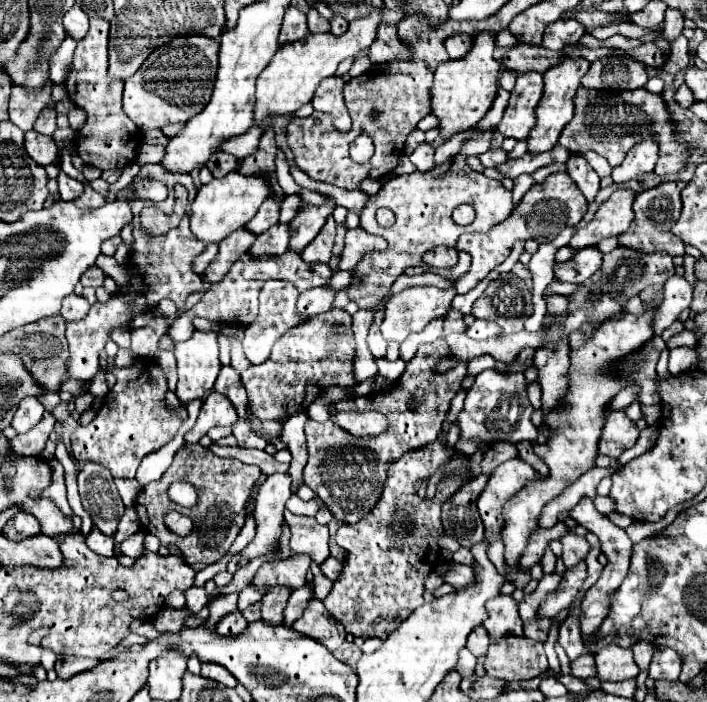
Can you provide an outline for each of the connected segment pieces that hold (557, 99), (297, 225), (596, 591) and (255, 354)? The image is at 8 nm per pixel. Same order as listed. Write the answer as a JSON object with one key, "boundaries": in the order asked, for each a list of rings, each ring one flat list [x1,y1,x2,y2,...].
{"boundaries":[[[579,57,579,59,563,59,563,63,555,65,553,69,547,69,547,73,543,73,545,77,545,91,543,91,543,99,537,105,537,125,535,129,529,133,527,143,529,143,529,151,531,153,541,153,541,151,549,151,557,145,559,133,563,131,563,127,573,119,573,99,575,93,581,85,581,77,589,71,591,61]],[[325,197,321,205,303,203,301,211,291,219,291,245,289,247,293,251,303,251,303,247,311,243,315,235,321,231,321,227,325,225,333,209,335,209,333,197]],[[607,561,599,581,581,601,581,633,595,633,611,607,611,595,623,581,611,581,611,561]],[[268,280,267,285,263,285,263,289,259,293,259,315,247,327,245,339,243,339,245,357,251,363,263,363,263,361,267,361,267,357,271,353,271,345,283,333,287,333,287,329,293,329,295,325,303,323,303,317,301,317,301,313,297,313,296,309,297,297,299,297,299,291,295,289,295,285,291,285,291,281]]]}

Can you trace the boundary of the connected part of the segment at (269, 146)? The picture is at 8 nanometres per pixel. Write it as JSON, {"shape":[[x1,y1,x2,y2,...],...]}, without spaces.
{"shape":[[267,125,259,139,259,149,253,155,241,159,239,173,267,175,271,181,271,193,275,197,283,197,283,189,277,185,277,179,275,179,275,163,273,161,275,161,275,131,271,125]]}

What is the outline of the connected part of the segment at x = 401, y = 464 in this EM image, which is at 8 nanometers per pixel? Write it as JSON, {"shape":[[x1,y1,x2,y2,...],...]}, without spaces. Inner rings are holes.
{"shape":[[440,436,423,449,405,453,389,469,389,479,385,483,383,495,371,513,375,517,369,515,355,525,339,527,337,545,347,551,345,569,341,579,333,585,331,595,323,603,327,611,337,617,349,633,385,639,405,619,405,611,415,611,419,605,423,605,423,581,433,569,435,559,439,557,437,537,443,533,443,501,471,477,467,470,469,456,462,454,454,459,456,452],[441,463,449,463,458,468,461,466,462,479,449,479,447,483,442,483,432,501,419,499,413,493,413,481,433,475]]}

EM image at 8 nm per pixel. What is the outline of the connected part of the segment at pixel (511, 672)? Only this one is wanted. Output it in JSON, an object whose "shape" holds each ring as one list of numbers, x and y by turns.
{"shape":[[521,635,521,637,501,637,499,641,491,641,483,667,489,677,499,677,505,681,521,681,521,679,531,679,535,675,541,675,549,665,543,651,543,643]]}

